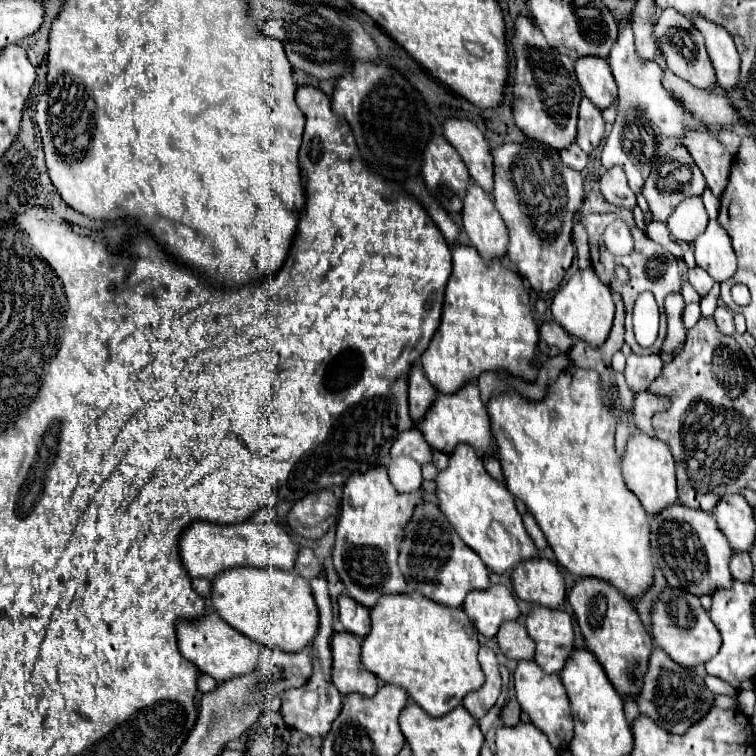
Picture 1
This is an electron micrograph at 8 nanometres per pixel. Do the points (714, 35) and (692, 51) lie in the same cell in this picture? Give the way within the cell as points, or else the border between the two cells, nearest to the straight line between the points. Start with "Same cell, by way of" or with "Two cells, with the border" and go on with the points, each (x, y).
Two cells, with the border (692, 21), (694, 27), (703, 35), (709, 58), (716, 72), (716, 85)

